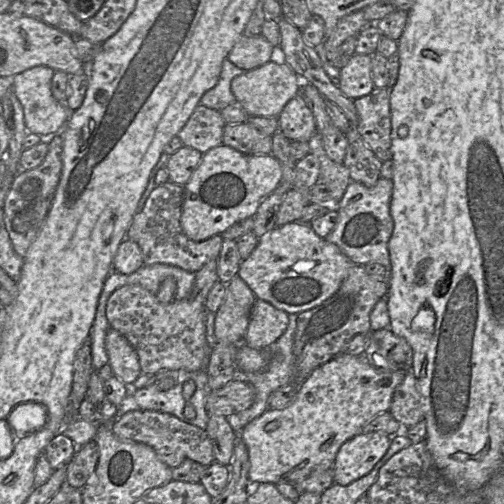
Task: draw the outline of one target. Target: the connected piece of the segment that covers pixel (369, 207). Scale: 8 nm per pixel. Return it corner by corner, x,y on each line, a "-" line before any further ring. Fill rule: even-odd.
380,177
377,183
372,187
367,187
362,183
351,181
344,193
344,196
339,202
339,204
334,206
334,209
336,209
339,214
338,222
337,222
337,225
334,231
326,238
328,241
336,244
340,248
340,250
349,257
349,259
352,261
353,264
359,264
361,266
365,266
372,262
377,262
377,263
382,264
389,271
389,278
390,278
390,273
391,273
391,261
390,261
390,255
389,255
389,250
388,250
388,242
392,235
393,227
394,227
393,218
390,213
390,202
392,198
392,191
393,191
393,182
391,179

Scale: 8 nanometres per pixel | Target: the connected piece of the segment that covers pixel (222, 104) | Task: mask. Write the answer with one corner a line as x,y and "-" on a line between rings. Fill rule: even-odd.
226,58
217,84
204,93
200,100
200,105
221,111
228,105
237,102
231,91
231,81
244,72
245,70
238,68

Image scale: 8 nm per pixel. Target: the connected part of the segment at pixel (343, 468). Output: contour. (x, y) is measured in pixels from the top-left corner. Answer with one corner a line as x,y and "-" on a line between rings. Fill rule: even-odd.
383,432
362,433
347,440
334,459
334,483
346,486
367,475
390,444
389,436

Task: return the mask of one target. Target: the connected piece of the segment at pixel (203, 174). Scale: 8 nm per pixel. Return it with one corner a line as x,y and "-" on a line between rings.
221,144
203,154
198,167
184,185
181,227
191,240
199,242
220,235
235,223
254,217
261,202
281,183
283,172
279,161
272,155
244,154
230,146

